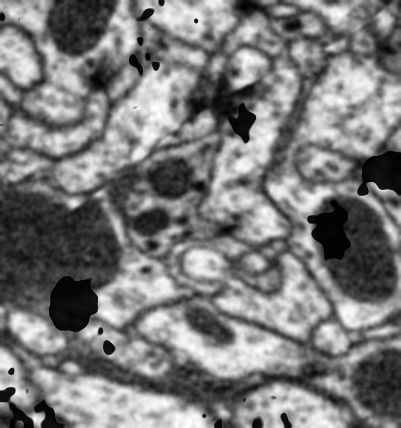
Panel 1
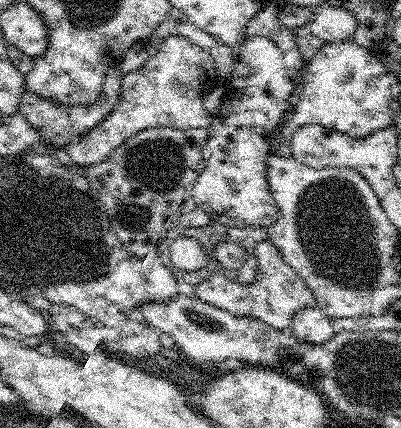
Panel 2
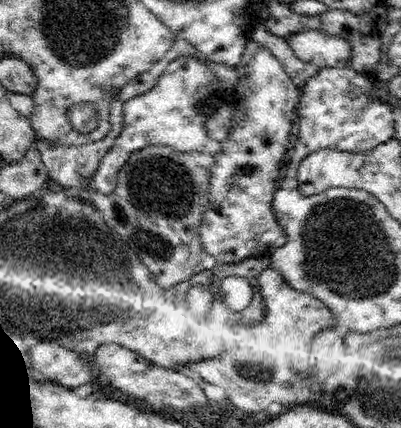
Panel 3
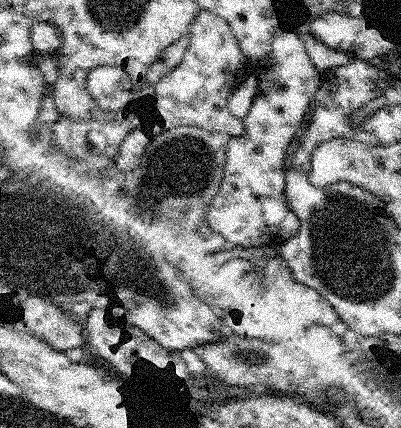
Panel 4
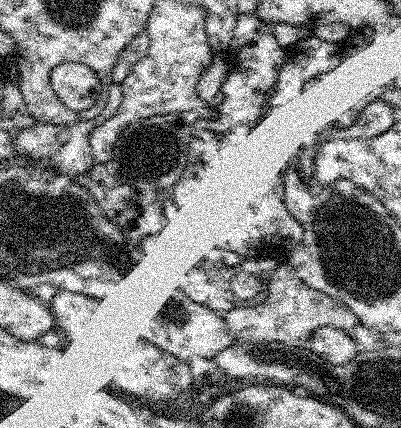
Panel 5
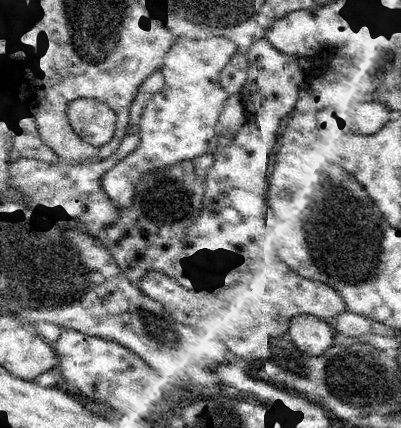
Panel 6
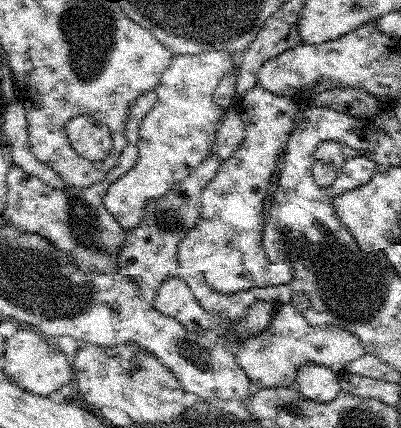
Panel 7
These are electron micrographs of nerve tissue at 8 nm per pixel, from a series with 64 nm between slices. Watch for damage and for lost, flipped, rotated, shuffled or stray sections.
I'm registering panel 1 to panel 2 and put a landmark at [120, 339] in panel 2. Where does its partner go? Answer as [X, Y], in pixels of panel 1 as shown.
[132, 363]

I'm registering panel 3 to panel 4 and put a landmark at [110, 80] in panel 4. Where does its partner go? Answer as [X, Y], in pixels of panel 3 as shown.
[83, 112]

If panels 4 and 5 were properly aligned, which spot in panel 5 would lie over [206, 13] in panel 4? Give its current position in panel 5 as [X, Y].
[167, 4]

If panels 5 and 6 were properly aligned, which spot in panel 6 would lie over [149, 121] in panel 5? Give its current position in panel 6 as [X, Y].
[165, 165]

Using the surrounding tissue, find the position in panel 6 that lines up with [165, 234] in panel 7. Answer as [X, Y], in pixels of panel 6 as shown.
[166, 218]

